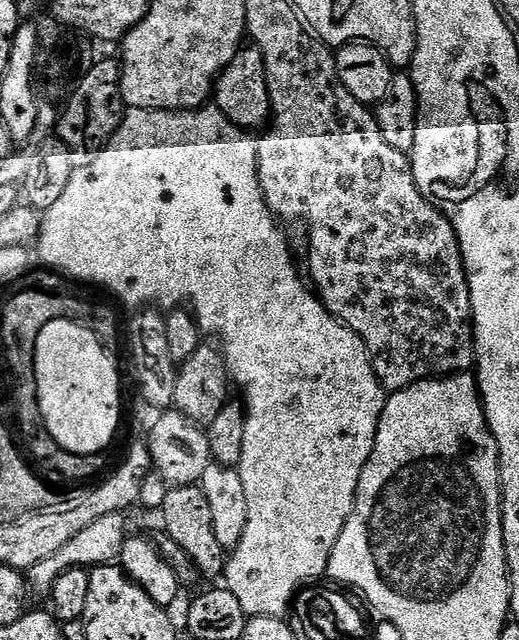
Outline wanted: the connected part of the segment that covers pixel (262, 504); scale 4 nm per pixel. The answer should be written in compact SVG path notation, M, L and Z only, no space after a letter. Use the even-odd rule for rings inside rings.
M128 107L115 136L93 158L74 167L63 196L59 196L57 203L43 212L41 235L35 244L39 258L45 265L57 268L79 280L93 281L109 290L112 289L118 298L132 309L131 311L135 312L152 304L163 310L190 306L202 335L215 336L223 340L223 353L232 381L236 385L238 382L245 389L243 405L247 416L247 436L243 438L243 456L239 467L243 492L247 492L247 528L243 528L243 536L236 550L228 555L223 586L239 600L239 605L249 618L285 618L290 613L299 591L308 587L314 581L312 578L324 575L328 571L331 552L353 511L359 474L363 472L375 448L375 436L379 432L379 420L383 416L387 397L385 387L377 378L365 341L337 315L332 314L320 297L317 299L305 287L306 279L303 274L301 279L300 272L293 267L293 250L289 247L284 232L277 225L278 219L265 203L261 191L261 177L257 171L257 138L252 133L236 126L216 108L175 111ZM333 466L337 466L341 474L351 473L350 478L333 478Z

